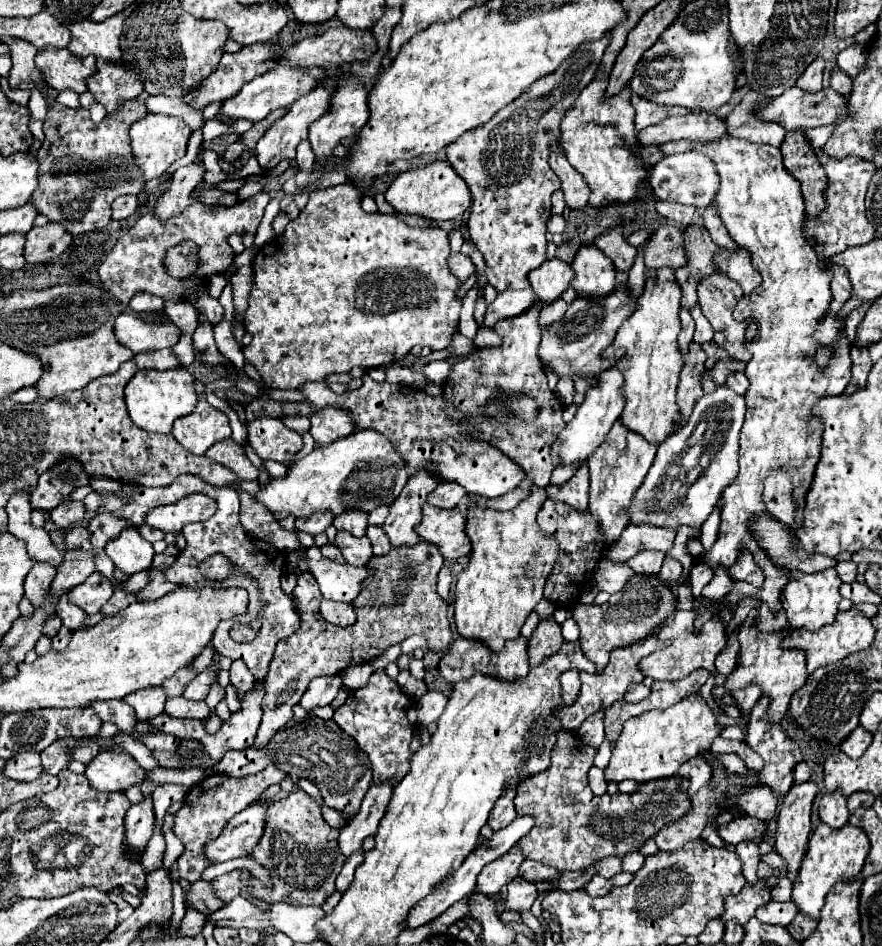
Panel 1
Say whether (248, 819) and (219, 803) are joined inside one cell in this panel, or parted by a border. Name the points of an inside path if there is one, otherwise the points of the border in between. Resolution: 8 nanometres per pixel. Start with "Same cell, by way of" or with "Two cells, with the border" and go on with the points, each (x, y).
Two cells, with the border (209, 843), (217, 838), (219, 834), (222, 834), (223, 828), (227, 826), (231, 818), (235, 817), (235, 814), (246, 810), (252, 803), (259, 801)

